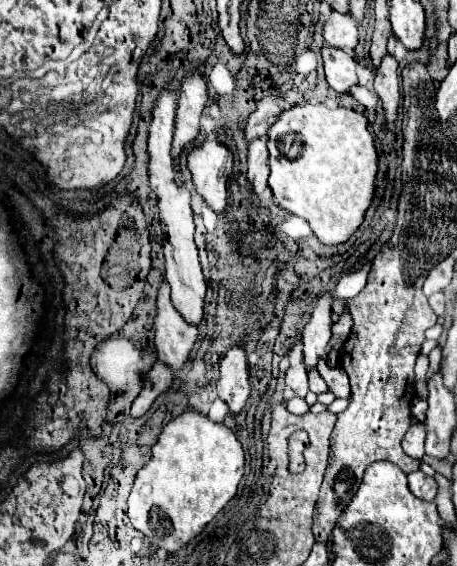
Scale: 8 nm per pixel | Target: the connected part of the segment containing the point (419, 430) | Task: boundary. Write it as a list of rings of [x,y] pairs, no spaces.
[[[413,424],[401,442],[403,450],[411,458],[423,458],[425,456],[425,424]]]

